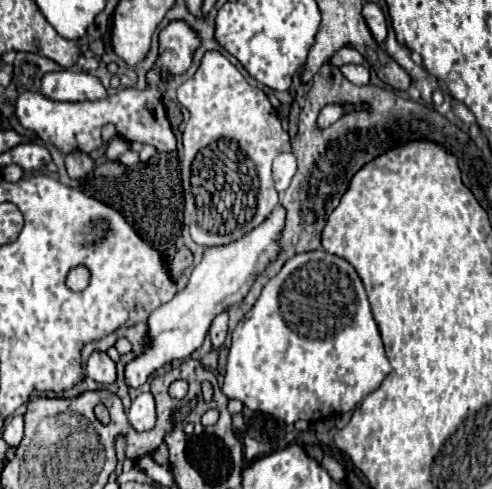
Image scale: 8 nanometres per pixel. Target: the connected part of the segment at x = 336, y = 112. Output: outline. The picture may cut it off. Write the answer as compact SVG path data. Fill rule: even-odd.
M364 102L364 104L326 104L320 114L318 114L318 120L316 120L316 128L322 130L322 128L328 128L330 124L334 124L338 118L342 118L344 114L352 112L352 110L368 110L370 106Z

